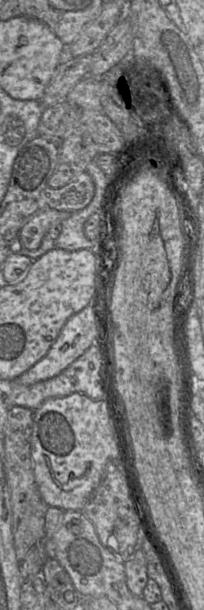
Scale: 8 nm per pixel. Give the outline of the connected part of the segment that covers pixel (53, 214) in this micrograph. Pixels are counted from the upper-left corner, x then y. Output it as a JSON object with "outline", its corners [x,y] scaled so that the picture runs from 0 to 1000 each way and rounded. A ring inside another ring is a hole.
{"outline":[[[221,343],[167,352],[93,382],[93,390],[118,405],[142,410],[186,408],[245,372],[275,366],[304,366],[353,349],[279,343]]]}

